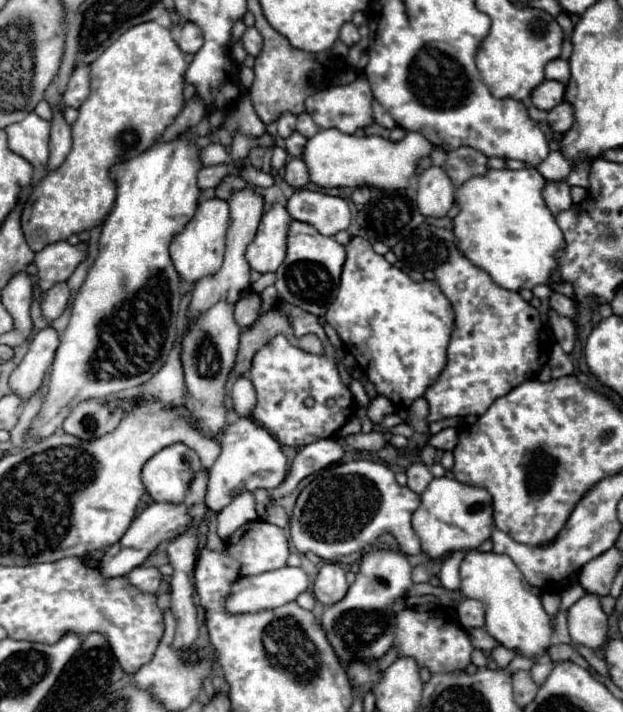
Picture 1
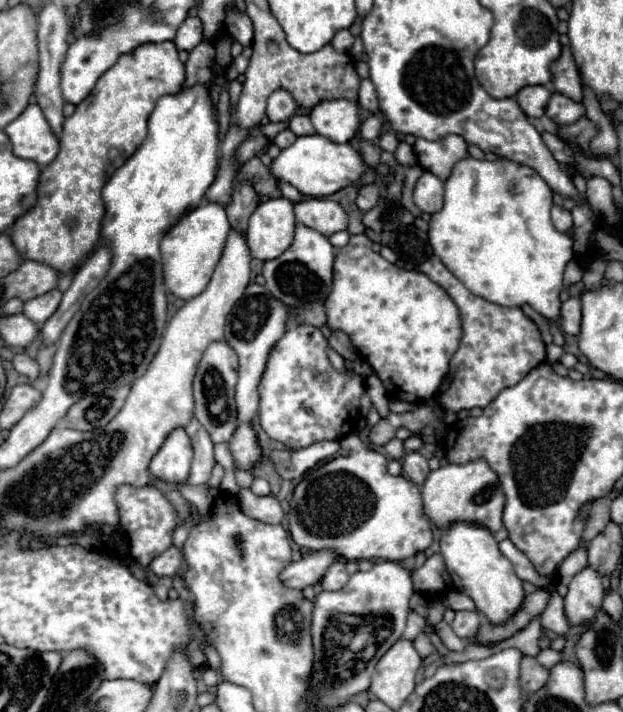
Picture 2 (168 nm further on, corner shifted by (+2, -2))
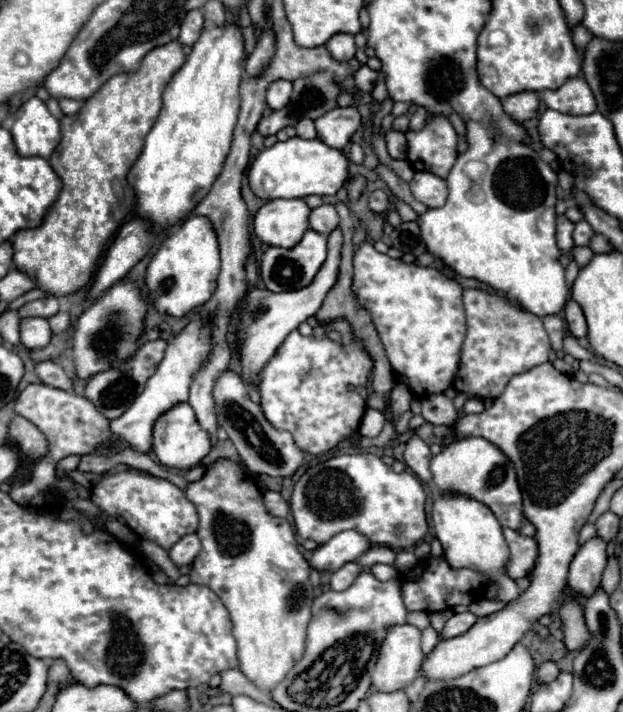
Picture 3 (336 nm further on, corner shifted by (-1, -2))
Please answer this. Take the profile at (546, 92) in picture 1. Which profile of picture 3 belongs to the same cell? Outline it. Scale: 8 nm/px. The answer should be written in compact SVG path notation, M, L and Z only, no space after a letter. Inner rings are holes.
M518 92L502 100L502 110L514 122L524 122L538 114L538 94L534 92Z

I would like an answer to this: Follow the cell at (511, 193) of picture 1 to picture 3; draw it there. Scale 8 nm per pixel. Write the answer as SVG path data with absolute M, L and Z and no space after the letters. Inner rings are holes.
M466 122L466 142L468 150L458 156L446 178L446 204L418 216L422 240L458 274L506 292L528 312L560 314L568 298L568 284L554 236L556 170L534 148L506 136L492 138L484 124Z

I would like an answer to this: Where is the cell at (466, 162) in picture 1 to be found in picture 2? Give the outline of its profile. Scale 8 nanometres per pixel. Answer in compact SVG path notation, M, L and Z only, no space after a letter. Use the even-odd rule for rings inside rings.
M455 134L447 136L443 140L437 140L437 142L417 138L413 148L415 148L419 164L425 170L435 172L435 176L441 180L447 180L451 176L451 170L457 162L469 158L467 142Z

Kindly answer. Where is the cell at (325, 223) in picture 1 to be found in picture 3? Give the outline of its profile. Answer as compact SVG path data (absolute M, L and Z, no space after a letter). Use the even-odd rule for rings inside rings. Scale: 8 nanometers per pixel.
M322 204L322 206L314 208L310 214L310 228L324 236L328 236L338 226L338 222L340 222L340 218L332 204Z

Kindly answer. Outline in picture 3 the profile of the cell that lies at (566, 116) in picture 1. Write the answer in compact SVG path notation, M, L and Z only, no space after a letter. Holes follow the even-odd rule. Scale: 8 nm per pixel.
M582 76L568 78L558 90L546 90L540 92L542 102L558 112L564 114L592 114L596 112L596 100L592 96L592 90L588 88L588 82L584 82Z

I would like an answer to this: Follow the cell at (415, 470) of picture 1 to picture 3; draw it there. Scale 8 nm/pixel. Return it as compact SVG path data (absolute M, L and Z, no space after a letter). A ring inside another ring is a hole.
M414 432L414 434L410 436L410 440L406 442L404 462L406 462L406 466L408 466L414 474L418 474L426 484L432 482L430 460L432 460L432 454L430 454L428 444Z

